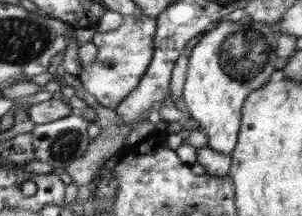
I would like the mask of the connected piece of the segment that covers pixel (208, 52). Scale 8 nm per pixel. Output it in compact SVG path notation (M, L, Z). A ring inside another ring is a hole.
M223 21L204 33L193 47L188 55L188 68L182 95L191 117L201 125L197 129L204 131L208 137L207 148L217 153L229 154L229 157L236 151L240 127L243 123L245 100L251 92L256 92L257 89L263 87L277 70L275 61L279 56L276 52L278 40L277 33L267 24Z

